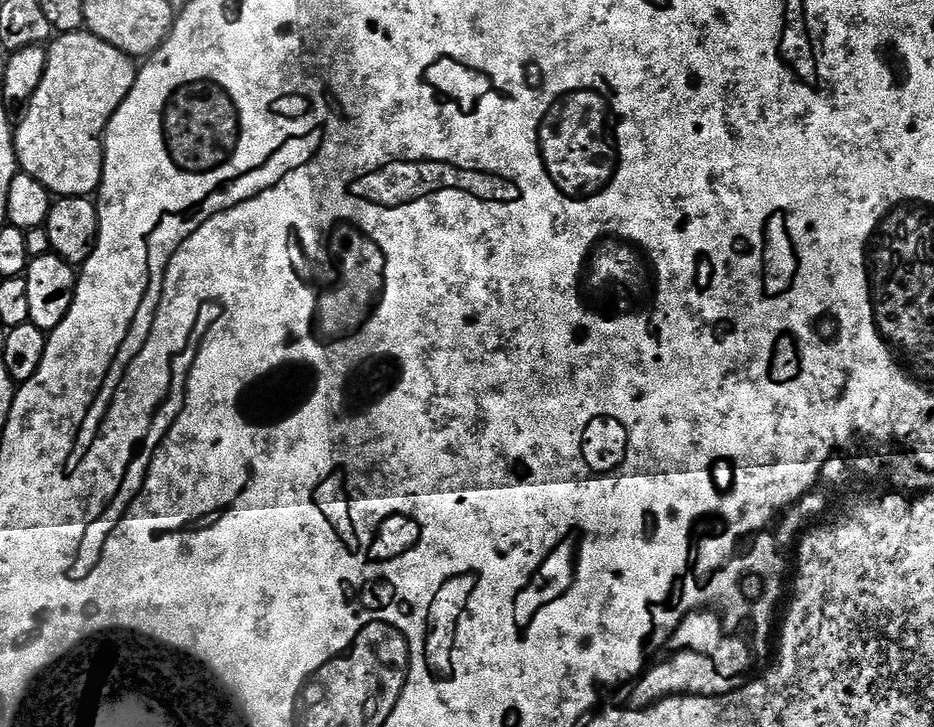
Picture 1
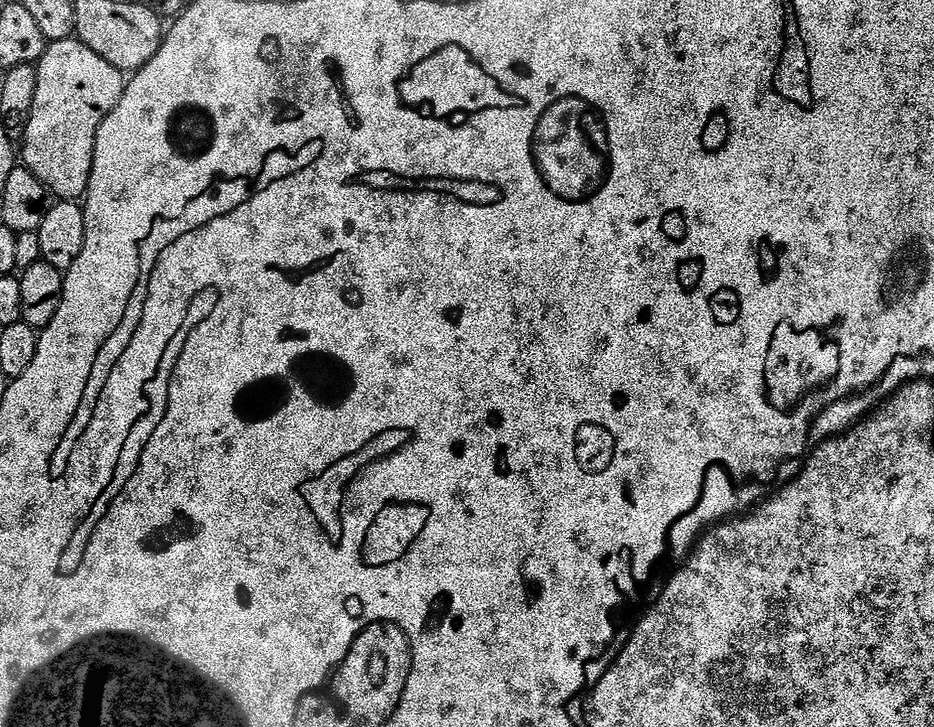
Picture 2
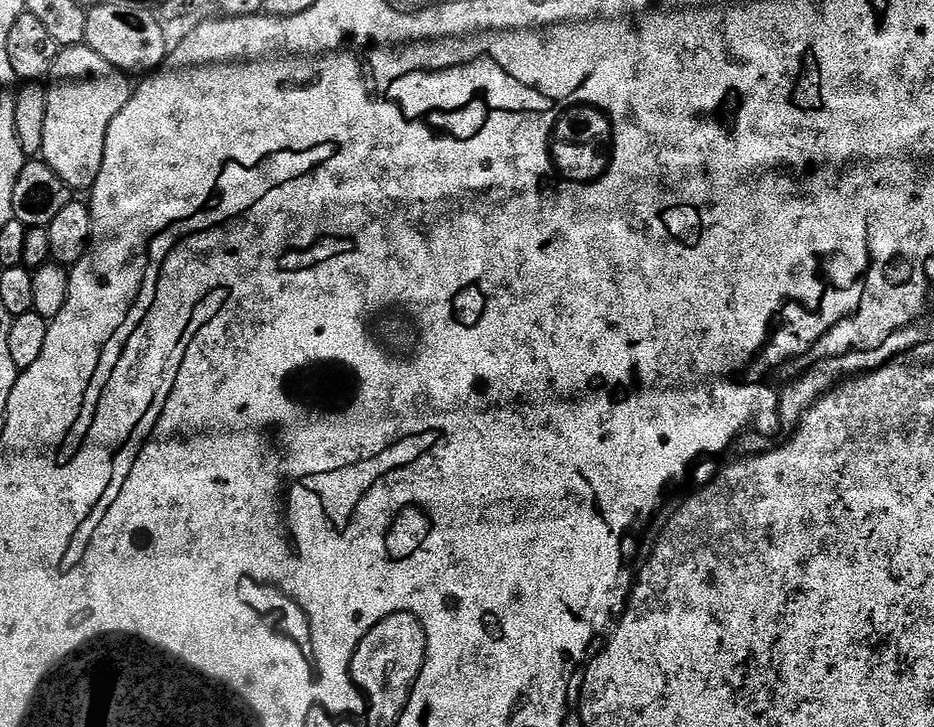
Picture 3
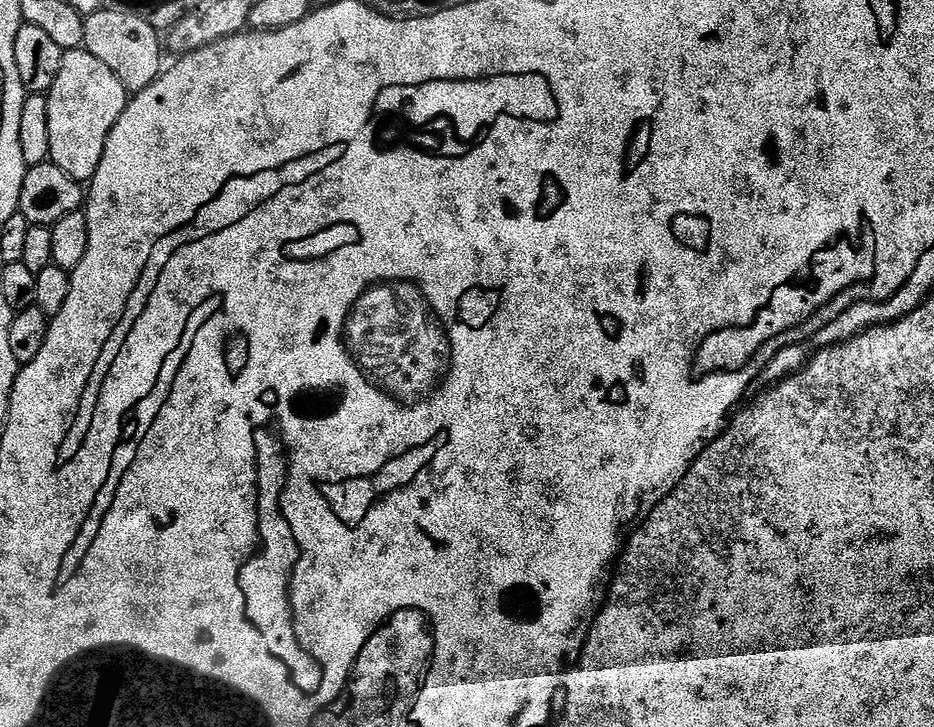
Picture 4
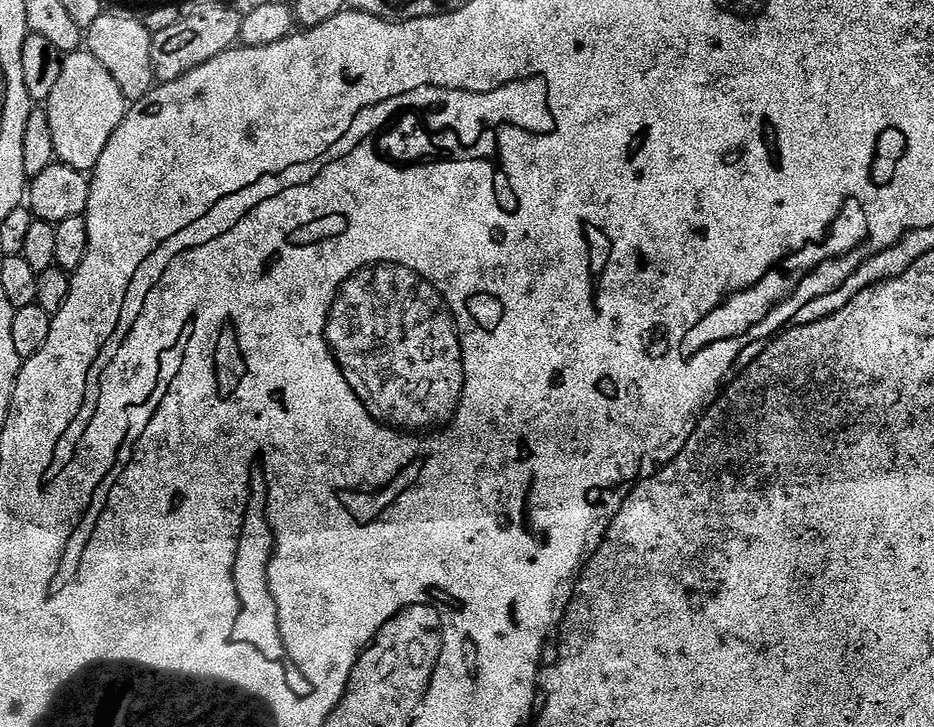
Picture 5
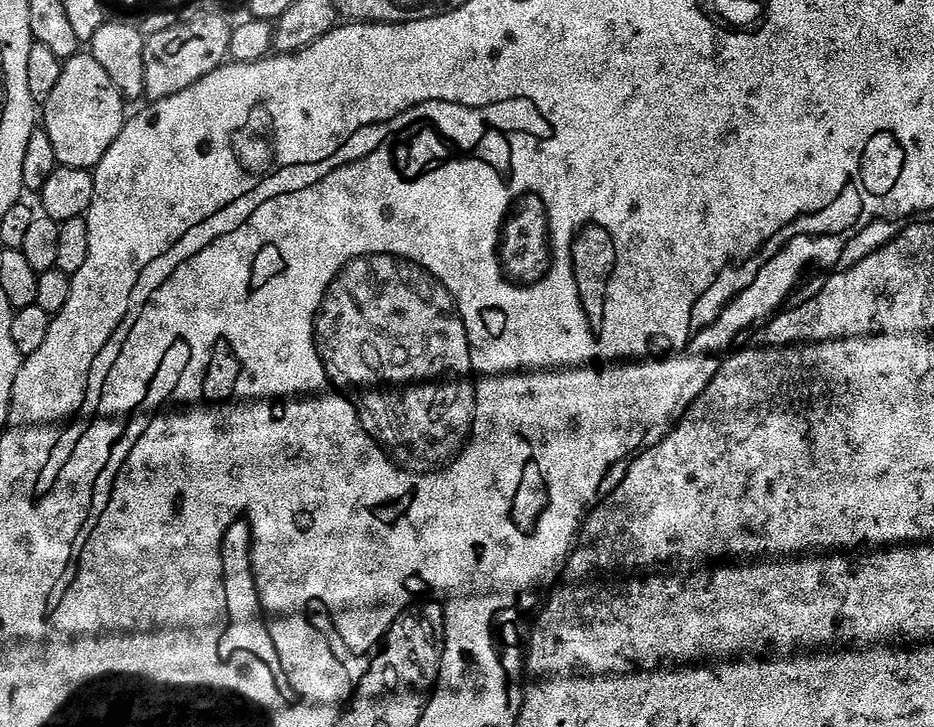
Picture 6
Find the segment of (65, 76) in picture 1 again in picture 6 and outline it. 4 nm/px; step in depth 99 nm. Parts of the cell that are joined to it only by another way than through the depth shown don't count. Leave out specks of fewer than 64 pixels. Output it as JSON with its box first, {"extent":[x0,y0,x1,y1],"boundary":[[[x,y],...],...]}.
{"extent":[42,54,126,170],"boundary":[[[90,54],[71,56],[63,65],[62,78],[58,78],[50,98],[42,105],[42,131],[50,134],[57,165],[92,170],[124,128],[126,101],[110,82],[110,74]]]}

